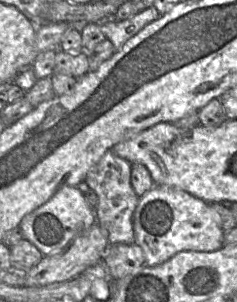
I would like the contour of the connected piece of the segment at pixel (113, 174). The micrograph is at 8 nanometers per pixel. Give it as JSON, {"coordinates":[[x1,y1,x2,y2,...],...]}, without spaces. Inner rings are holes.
{"coordinates":[[108,150,89,170,85,182,97,195,96,222,105,230,109,244,133,244,133,214,139,197,131,186,131,163]]}

